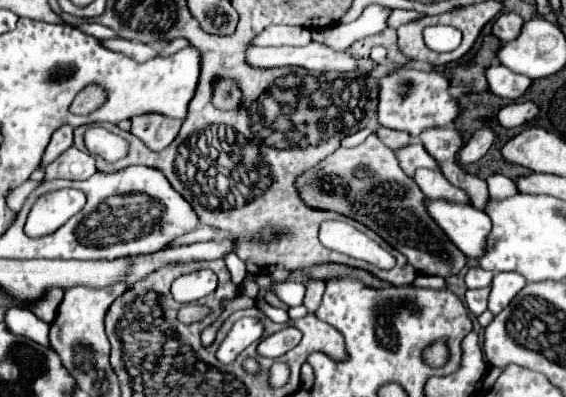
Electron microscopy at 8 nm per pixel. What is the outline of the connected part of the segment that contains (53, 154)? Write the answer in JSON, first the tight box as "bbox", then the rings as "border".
{"bbox":[41,126,73,170],"border":[[[61,126],[53,134],[53,138],[51,138],[51,142],[49,142],[49,146],[47,146],[45,154],[43,154],[41,170],[45,170],[57,156],[61,156],[61,152],[65,152],[71,146],[73,146],[73,128],[71,126]]]}

